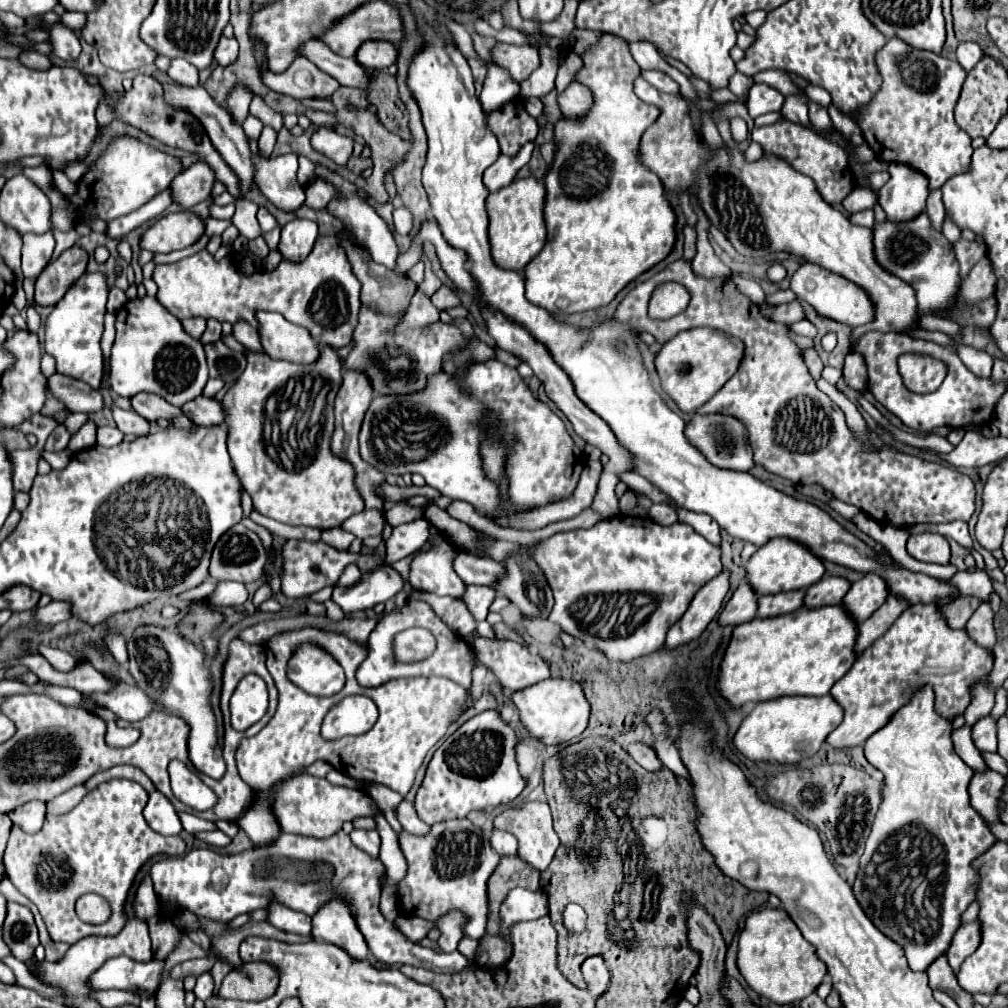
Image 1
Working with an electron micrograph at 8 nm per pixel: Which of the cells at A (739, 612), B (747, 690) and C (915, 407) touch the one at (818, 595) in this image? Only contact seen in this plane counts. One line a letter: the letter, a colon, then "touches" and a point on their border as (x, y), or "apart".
A: apart
B: touches (822, 606)
C: apart

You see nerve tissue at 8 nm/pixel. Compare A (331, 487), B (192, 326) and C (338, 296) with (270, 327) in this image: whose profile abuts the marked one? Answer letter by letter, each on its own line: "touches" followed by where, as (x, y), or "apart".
A: touches (294, 362)
B: apart
C: touches (289, 321)

